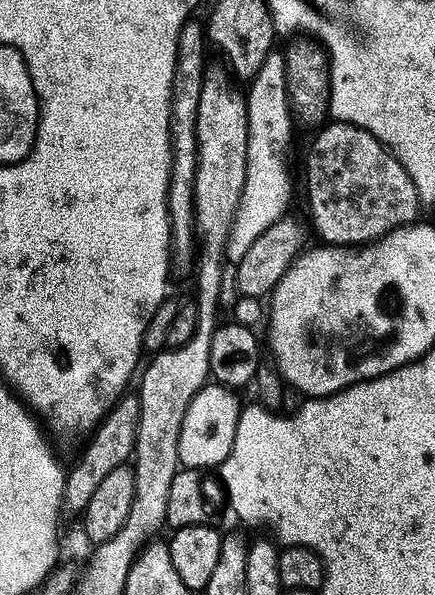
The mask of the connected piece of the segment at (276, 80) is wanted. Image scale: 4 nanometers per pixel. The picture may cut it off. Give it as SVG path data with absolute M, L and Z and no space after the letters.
M274 51L266 59L262 71L250 83L247 90L246 100L248 102L248 143L250 156L248 159L248 174L246 175L246 187L240 200L236 222L231 229L230 239L227 243L225 260L232 265L239 264L246 257L247 252L258 239L262 237L281 218L289 214L292 201L292 169L288 166L288 156L292 153L292 125L294 126L294 114L290 108L288 99L288 76L284 63L284 53Z

